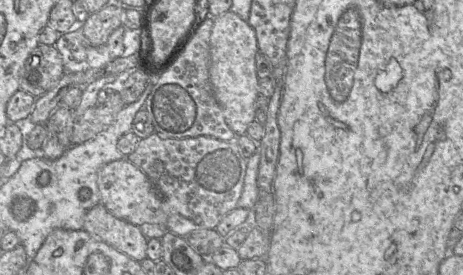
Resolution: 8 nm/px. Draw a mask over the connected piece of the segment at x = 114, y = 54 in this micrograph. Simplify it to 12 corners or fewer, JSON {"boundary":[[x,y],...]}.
{"boundary":[[83,23],[55,43],[64,74],[104,67],[124,54],[126,28],[93,47]]}

